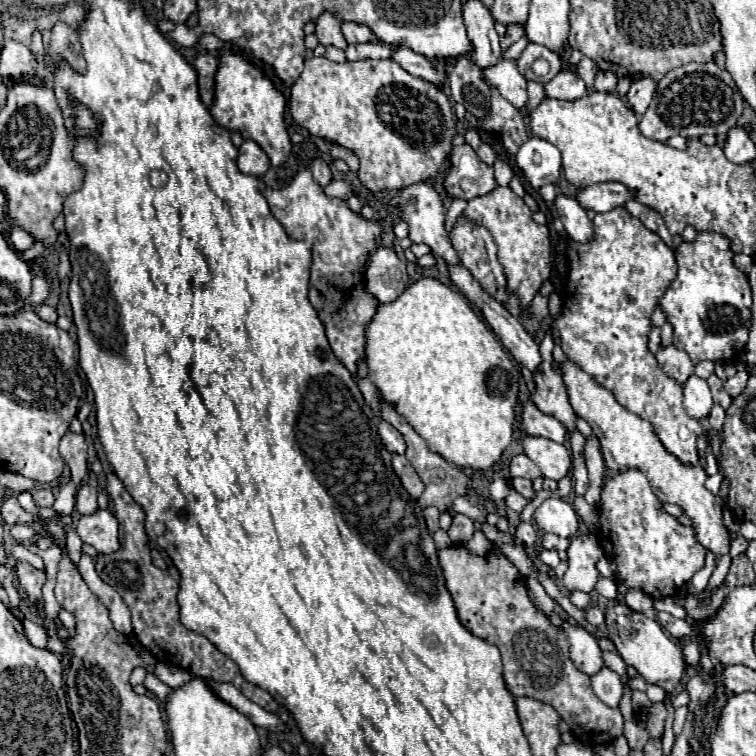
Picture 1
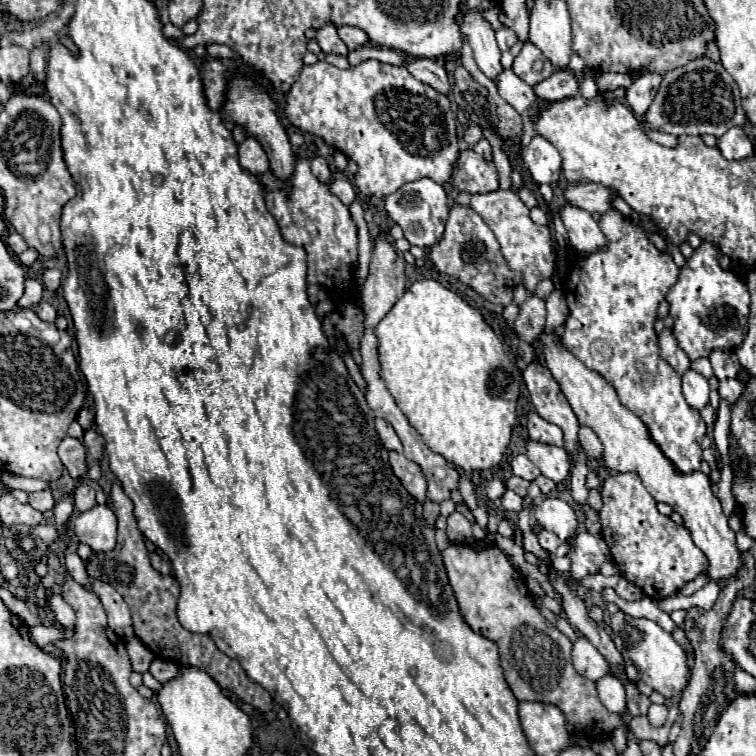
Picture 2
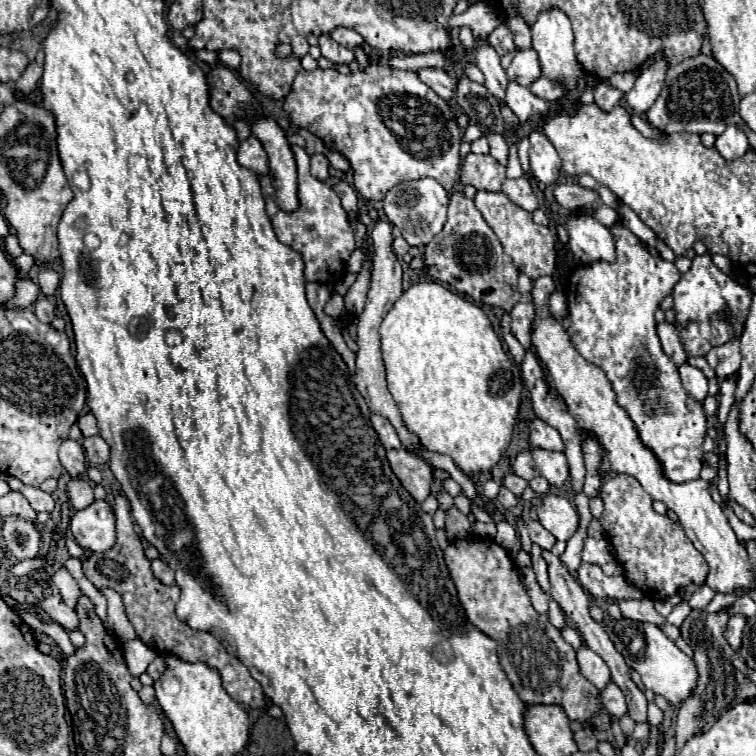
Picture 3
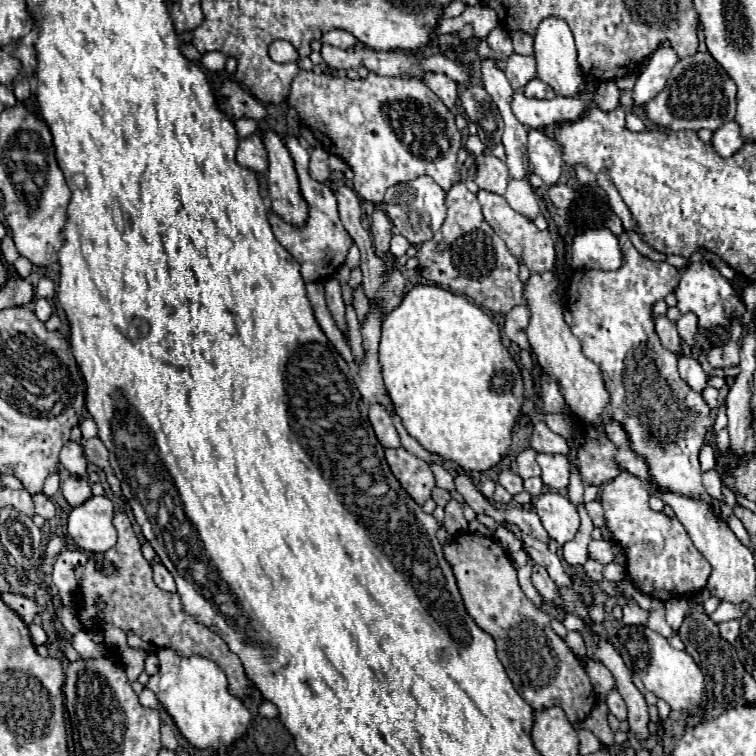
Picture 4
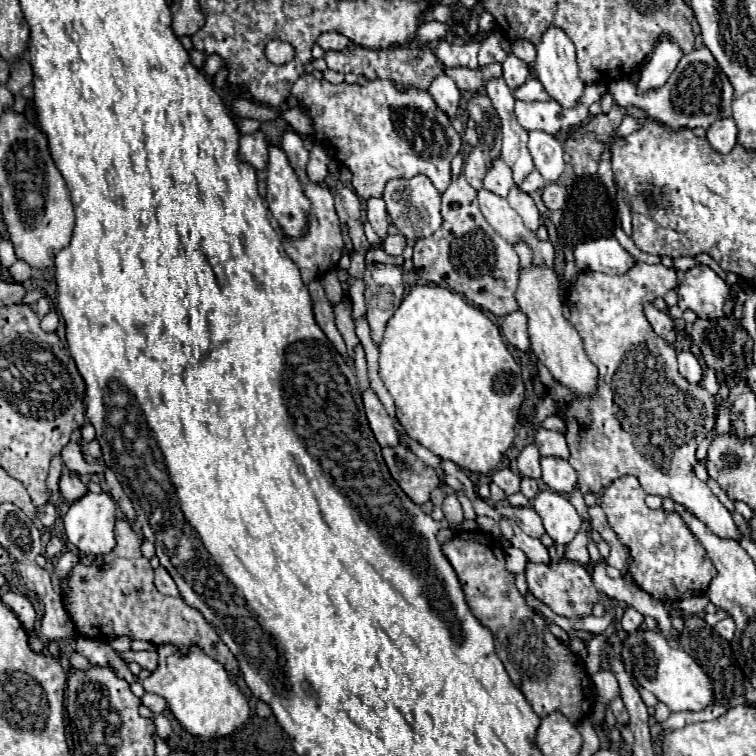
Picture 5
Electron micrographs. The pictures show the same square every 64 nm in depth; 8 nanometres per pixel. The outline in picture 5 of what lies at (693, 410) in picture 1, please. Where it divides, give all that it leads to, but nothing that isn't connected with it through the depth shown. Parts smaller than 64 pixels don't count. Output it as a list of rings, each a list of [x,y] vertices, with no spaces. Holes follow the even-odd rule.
[[[684,350],[678,354],[678,370],[690,384],[702,382],[702,366],[690,350]]]

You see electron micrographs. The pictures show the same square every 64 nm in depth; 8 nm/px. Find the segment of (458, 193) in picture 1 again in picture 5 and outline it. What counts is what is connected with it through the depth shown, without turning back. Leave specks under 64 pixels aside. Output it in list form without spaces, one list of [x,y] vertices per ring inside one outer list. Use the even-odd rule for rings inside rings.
[[[492,160],[492,166],[490,170],[486,172],[486,176],[482,178],[482,186],[498,196],[508,196],[508,190],[514,186],[514,180],[512,180],[512,170],[500,160]]]

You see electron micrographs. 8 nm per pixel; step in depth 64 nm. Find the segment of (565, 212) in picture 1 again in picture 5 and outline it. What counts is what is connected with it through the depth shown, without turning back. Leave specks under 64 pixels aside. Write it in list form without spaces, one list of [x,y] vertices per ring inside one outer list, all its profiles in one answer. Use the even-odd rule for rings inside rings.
[[[614,236],[590,238],[576,244],[574,258],[580,270],[596,270],[604,274],[620,274],[634,264],[634,258],[620,246]]]

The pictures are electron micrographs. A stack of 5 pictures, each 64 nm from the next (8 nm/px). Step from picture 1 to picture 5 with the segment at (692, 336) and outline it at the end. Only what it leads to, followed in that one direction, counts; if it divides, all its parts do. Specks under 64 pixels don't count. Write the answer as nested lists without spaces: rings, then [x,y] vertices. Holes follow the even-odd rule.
[[[694,266],[686,272],[678,284],[678,306],[682,310],[694,310],[698,318],[716,320],[732,316],[734,300],[730,286],[708,266]]]

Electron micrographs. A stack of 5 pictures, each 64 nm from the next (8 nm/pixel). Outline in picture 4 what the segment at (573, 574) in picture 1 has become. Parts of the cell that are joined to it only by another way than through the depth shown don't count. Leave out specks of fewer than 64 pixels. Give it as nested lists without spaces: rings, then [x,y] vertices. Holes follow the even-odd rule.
[[[592,540],[588,544],[588,556],[596,562],[600,562],[602,566],[610,564],[614,560],[614,554],[612,554],[612,542],[610,540]]]

